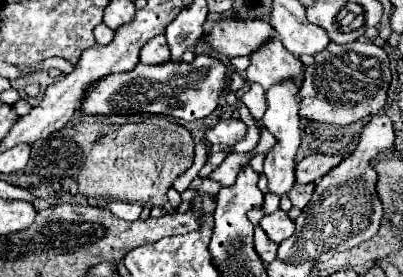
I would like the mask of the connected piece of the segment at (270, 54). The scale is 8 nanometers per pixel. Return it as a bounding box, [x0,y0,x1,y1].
[244,38,304,90]

